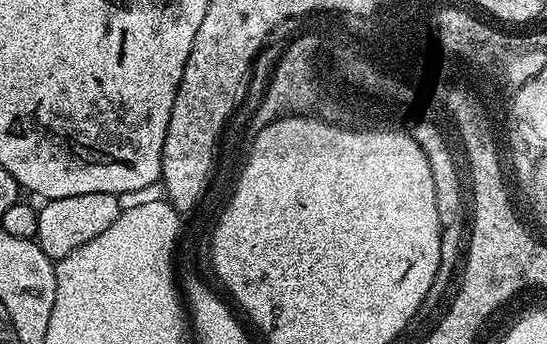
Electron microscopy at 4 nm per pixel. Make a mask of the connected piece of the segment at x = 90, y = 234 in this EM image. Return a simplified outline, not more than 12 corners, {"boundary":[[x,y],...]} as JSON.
{"boundary":[[84,192],[37,207],[36,241],[57,260],[122,215],[118,195]]}

